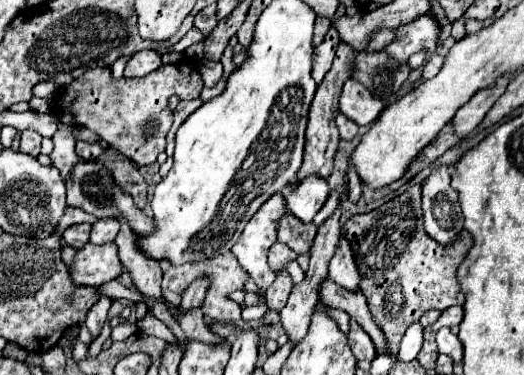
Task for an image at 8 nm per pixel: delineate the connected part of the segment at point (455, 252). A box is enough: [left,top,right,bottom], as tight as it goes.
[345,185,473,355]

